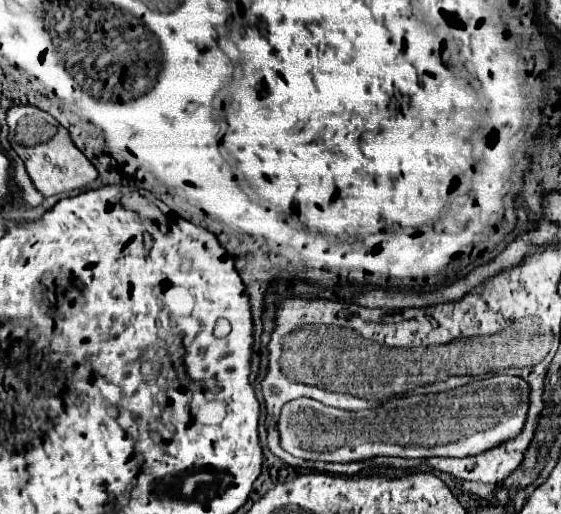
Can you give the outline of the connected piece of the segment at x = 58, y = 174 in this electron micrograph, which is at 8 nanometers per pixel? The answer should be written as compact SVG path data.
M14 105L8 109L6 113L6 121L8 121L8 127L10 127L10 143L12 143L12 149L18 153L18 157L24 161L24 167L34 183L34 187L44 195L44 197L50 197L50 195L58 195L58 193L66 193L66 191L72 191L72 189L78 189L78 187L86 187L90 185L96 177L98 177L98 171L96 167L82 155L82 151L70 141L70 135L68 131L58 125L56 127L56 135L48 141L48 143L38 143L38 145L22 145L16 141L16 127L20 125L20 121L26 121L26 117L30 115L36 115L40 117L42 121L46 123L52 123L52 117L32 105Z

